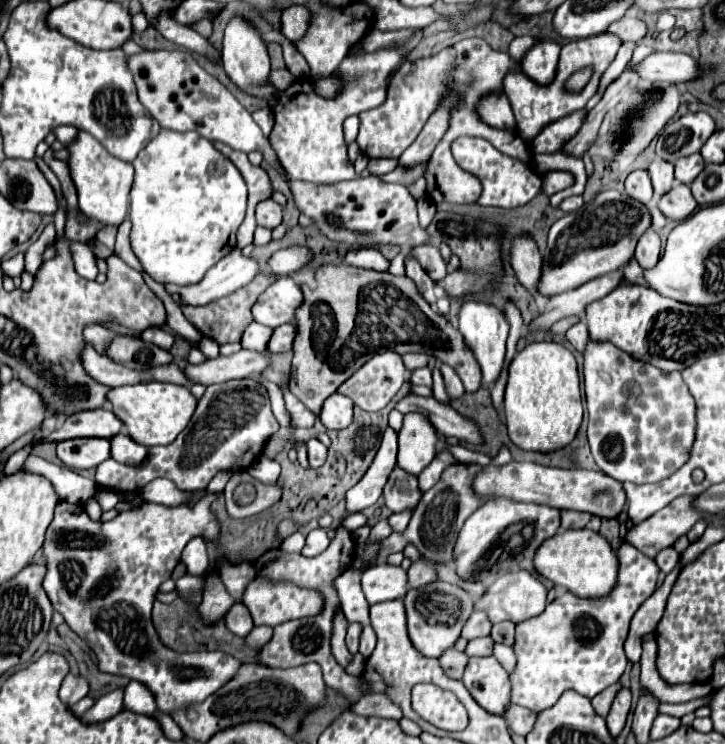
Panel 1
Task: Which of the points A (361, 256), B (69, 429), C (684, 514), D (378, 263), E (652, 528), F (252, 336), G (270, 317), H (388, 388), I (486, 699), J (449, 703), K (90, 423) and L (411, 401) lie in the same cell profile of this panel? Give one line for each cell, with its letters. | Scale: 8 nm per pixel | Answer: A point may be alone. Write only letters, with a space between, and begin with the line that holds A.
A D
B K
C E
F
G
H
I
J
L

